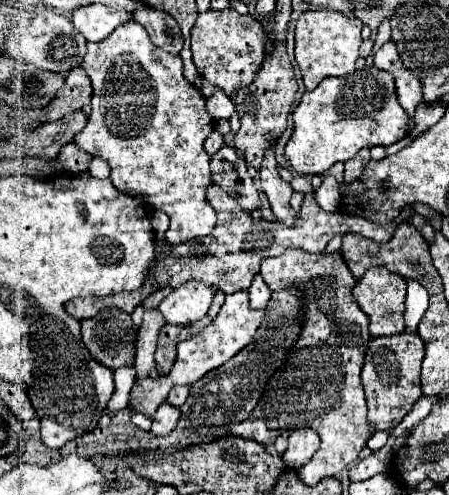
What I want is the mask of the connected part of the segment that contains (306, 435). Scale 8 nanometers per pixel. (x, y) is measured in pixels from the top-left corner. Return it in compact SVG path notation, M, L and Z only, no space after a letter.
M297 429L289 435L289 447L285 451L285 465L291 469L299 469L305 465L315 451L319 449L319 435L313 429Z

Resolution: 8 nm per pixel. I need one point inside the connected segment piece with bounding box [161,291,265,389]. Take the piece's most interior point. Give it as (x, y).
(235, 326)

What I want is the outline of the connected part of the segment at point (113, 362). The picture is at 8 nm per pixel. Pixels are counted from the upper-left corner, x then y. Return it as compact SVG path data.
M103 309L97 317L81 321L81 331L83 331L83 343L99 363L109 367L111 371L127 363L127 331L133 331L129 315L117 309Z

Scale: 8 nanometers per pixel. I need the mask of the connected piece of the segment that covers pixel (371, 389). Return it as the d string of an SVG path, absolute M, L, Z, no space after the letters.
M399 333L391 337L375 337L369 343L369 351L363 365L363 387L369 405L369 423L375 429L391 431L407 411L415 405L421 393L421 361L425 355L423 341L417 333Z

